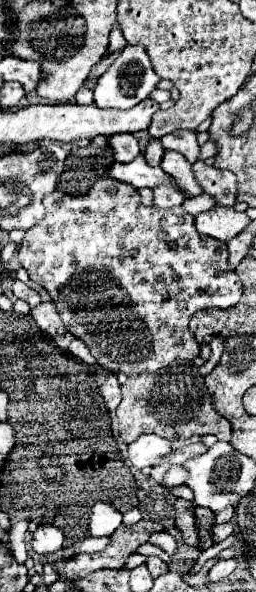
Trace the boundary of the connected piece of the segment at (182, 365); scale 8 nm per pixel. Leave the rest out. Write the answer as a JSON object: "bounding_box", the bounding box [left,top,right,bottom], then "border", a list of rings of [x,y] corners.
{"bounding_box":[117,359,233,443],"border":[[[181,359],[155,373],[129,375],[127,383],[121,385],[121,393],[123,399],[117,407],[117,419],[119,437],[125,443],[131,443],[139,433],[155,433],[173,443],[189,441],[205,433],[211,433],[221,441],[231,439],[233,427],[213,409],[213,399],[207,391],[205,377],[199,373],[199,367],[193,361]]]}

